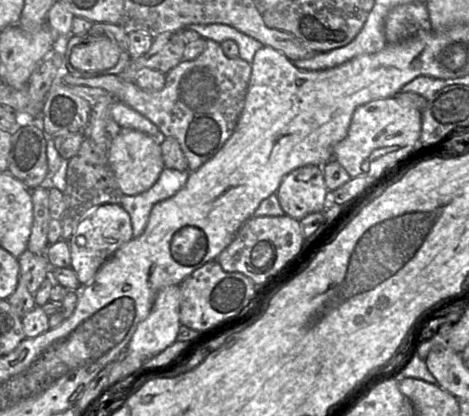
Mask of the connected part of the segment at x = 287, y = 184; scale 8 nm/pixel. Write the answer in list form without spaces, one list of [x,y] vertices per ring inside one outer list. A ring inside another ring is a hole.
[[[306,165],[292,170],[281,181],[276,196],[285,214],[296,220],[301,220],[310,213],[322,212],[329,199],[322,166]]]

